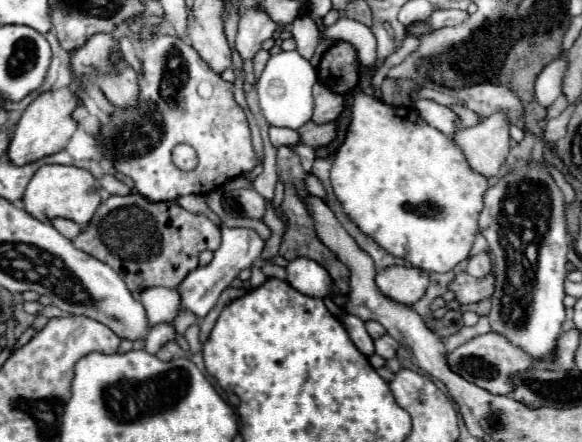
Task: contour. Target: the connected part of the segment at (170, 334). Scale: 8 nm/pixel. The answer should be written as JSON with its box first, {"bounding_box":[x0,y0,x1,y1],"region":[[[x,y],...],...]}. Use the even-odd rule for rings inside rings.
{"bounding_box":[146,323,178,353],"region":[[[158,323],[150,329],[150,333],[146,337],[146,351],[156,353],[168,341],[176,341],[176,337],[178,337],[178,333],[172,323]]]}

